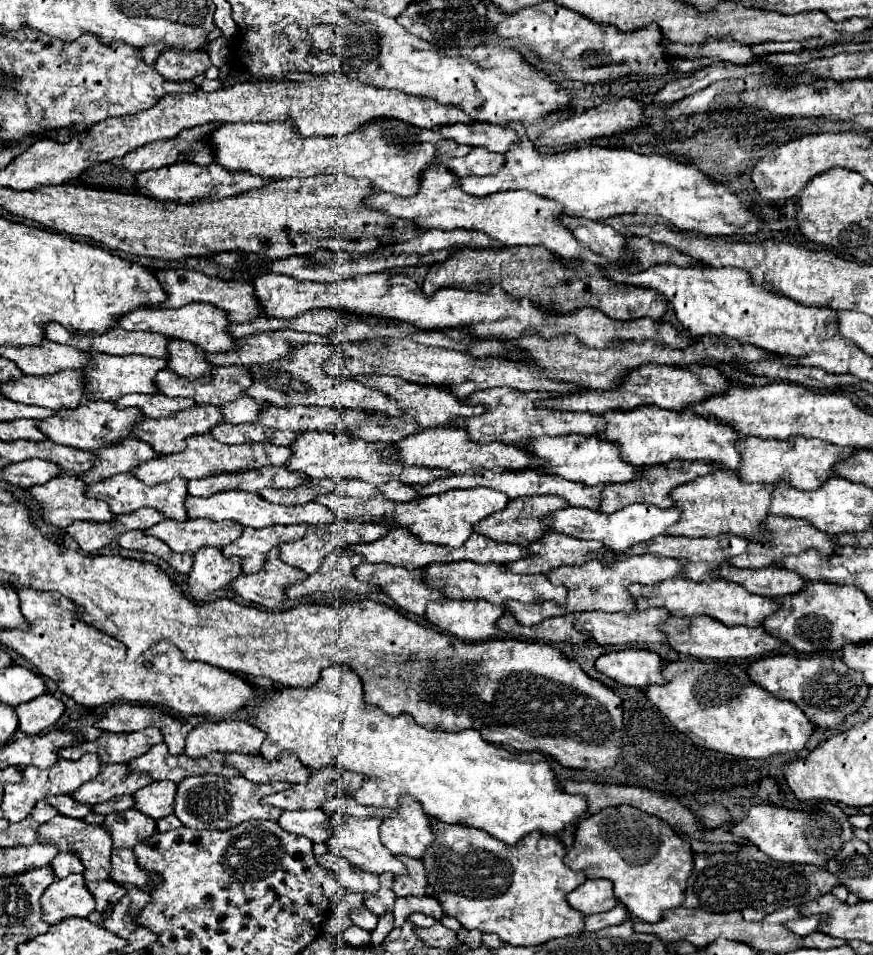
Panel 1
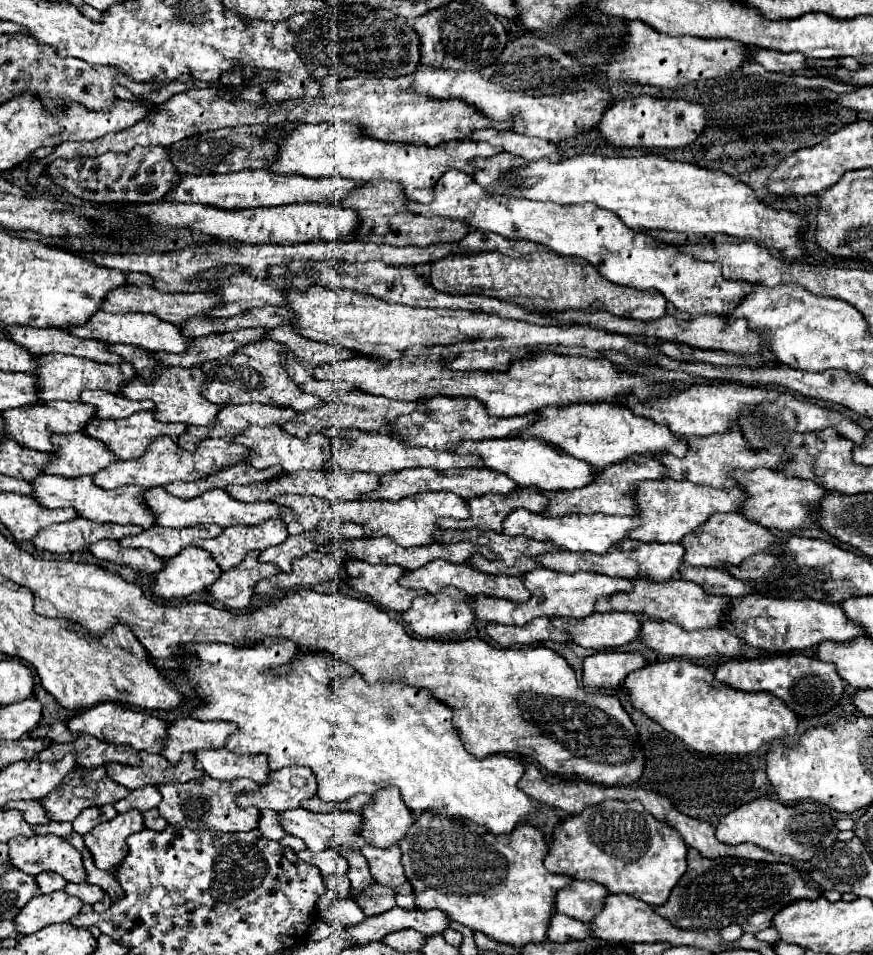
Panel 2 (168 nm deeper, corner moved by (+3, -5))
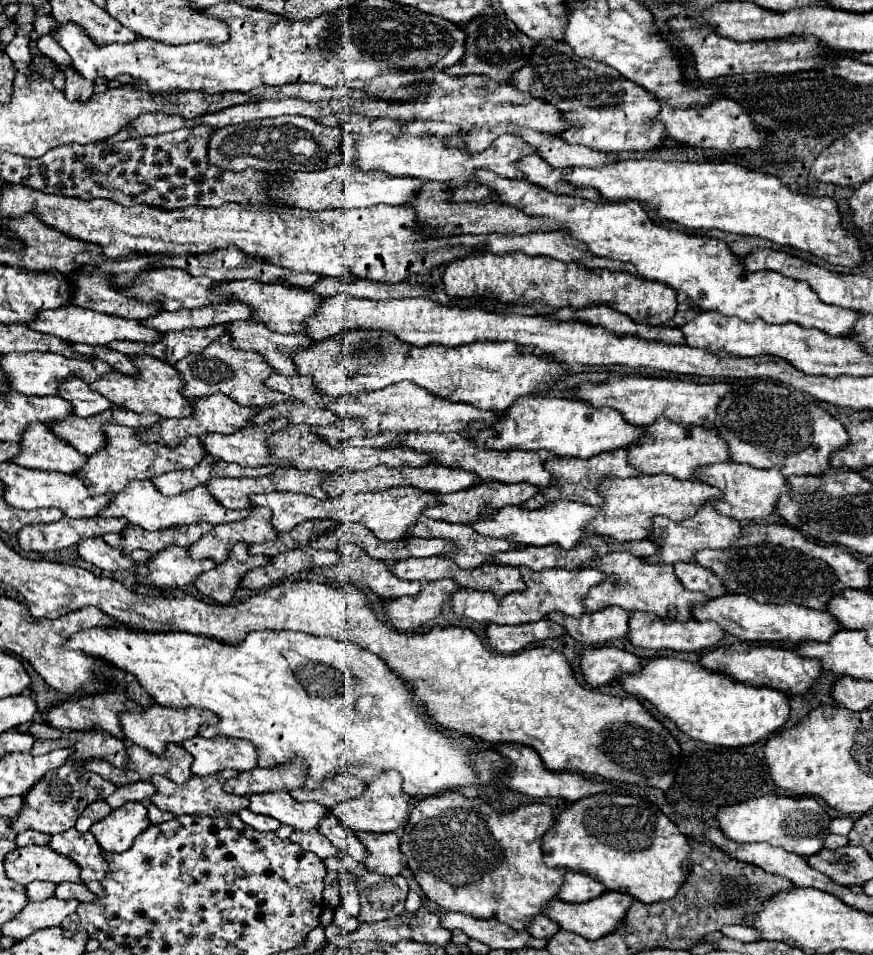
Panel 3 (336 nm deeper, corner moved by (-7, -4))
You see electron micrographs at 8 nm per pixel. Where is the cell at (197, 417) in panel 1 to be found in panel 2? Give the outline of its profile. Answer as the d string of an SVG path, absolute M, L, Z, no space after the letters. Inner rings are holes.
M143 410L131 414L125 420L97 418L97 422L89 422L89 430L85 430L85 434L105 442L105 446L109 446L109 450L113 450L119 460L131 460L139 458L157 436L173 438L183 434L185 428L185 424L159 422L153 418L153 412Z

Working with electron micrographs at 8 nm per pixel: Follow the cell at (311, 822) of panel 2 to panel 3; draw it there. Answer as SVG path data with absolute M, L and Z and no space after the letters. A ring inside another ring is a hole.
M263 793L249 799L253 813L275 817L295 831L317 831L321 821L329 815L329 807L319 803L297 803L289 793Z

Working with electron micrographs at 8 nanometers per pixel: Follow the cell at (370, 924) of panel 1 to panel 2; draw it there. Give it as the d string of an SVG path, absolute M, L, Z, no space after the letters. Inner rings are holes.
M337 898L333 900L329 912L327 912L327 918L333 918L337 922L341 922L343 926L353 926L353 924L359 924L365 920L365 914L361 912L361 908L351 900L351 898Z

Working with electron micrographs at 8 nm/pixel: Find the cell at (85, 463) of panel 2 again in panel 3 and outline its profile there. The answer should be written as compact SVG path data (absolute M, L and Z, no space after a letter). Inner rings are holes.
M31 425L31 429L23 433L21 449L23 451L15 457L15 463L27 469L61 471L69 475L79 473L89 457L67 445L67 441L57 437L47 425Z

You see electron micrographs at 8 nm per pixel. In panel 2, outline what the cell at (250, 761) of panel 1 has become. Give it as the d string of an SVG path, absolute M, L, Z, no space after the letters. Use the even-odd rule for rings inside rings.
M225 748L221 750L197 750L195 752L195 768L203 770L211 778L217 780L233 780L233 778L251 778L259 784L267 782L269 764L265 754L239 756Z

